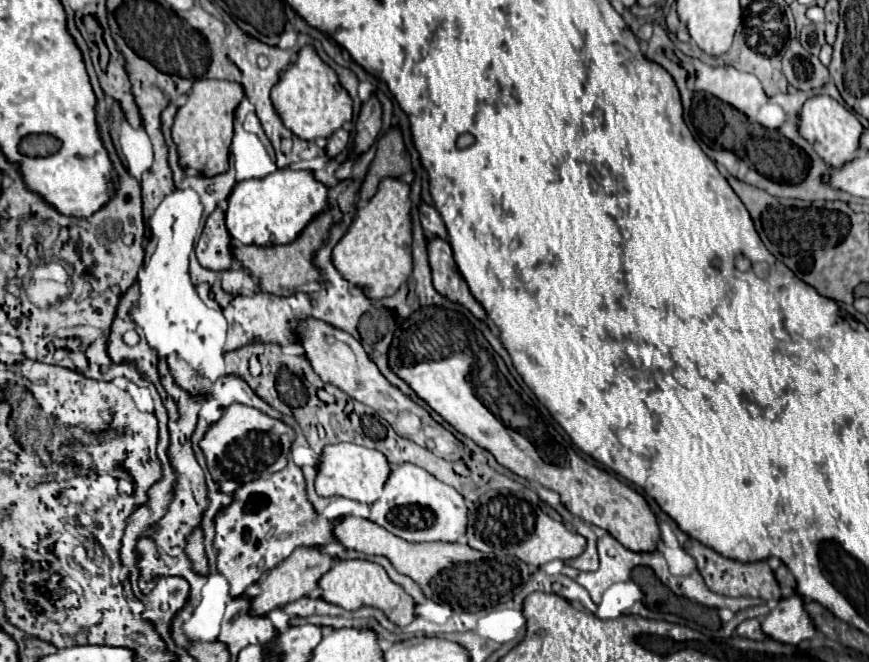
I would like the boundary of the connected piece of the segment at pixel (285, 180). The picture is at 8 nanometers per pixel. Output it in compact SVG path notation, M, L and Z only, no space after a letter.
M278 169L262 181L236 183L226 209L226 227L230 235L244 245L286 245L296 241L306 225L330 209L330 187L314 177L312 171Z

